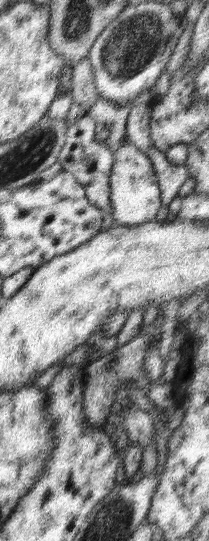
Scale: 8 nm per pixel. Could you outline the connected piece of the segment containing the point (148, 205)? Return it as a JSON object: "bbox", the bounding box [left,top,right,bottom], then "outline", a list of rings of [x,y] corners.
{"bbox":[110,137,162,226],"outline":[[[126,137],[125,141],[114,151],[114,157],[110,175],[110,204],[114,223],[120,226],[142,224],[153,220],[162,201],[151,160]]]}

